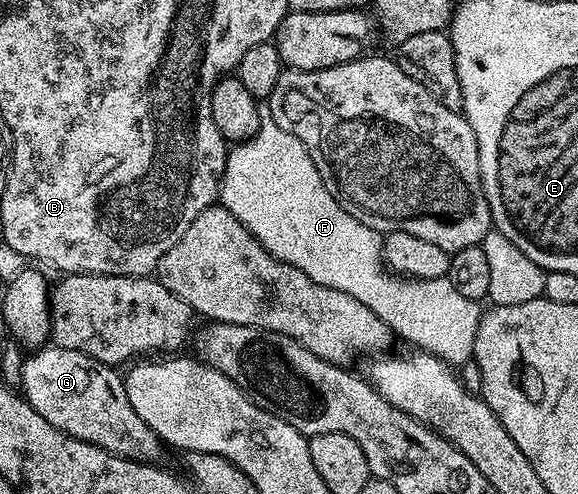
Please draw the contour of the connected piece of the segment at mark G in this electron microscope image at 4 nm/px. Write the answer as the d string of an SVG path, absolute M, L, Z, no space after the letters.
M46 345L37 353L27 354L23 358L20 391L26 403L32 405L32 409L36 409L36 413L40 413L40 417L44 417L44 421L48 421L48 425L52 425L58 431L68 433L80 441L91 443L125 459L135 459L137 463L157 464L161 460L158 458L162 455L164 444L157 433L148 429L144 421L140 421L136 409L132 409L123 376L117 375L118 373L106 363L82 355L78 351Z

